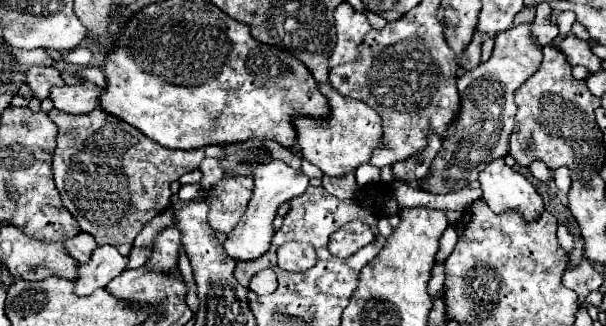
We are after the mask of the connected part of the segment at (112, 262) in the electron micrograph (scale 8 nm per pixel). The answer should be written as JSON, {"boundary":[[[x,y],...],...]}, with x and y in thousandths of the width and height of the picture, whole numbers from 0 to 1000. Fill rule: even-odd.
{"boundary":[[[162,755],[145,810],[129,816],[129,859],[122,865],[122,896],[129,908],[145,908],[162,883],[175,883],[188,847],[208,828],[211,785],[201,785],[188,755]]]}

